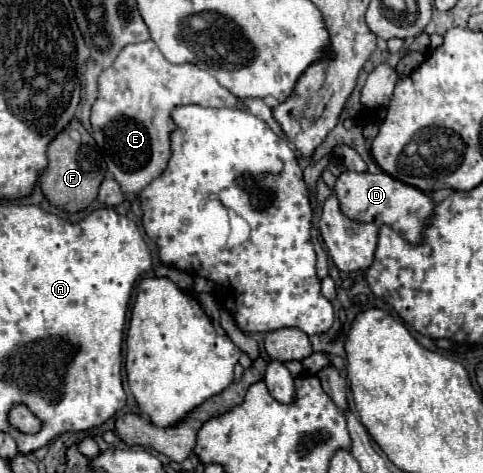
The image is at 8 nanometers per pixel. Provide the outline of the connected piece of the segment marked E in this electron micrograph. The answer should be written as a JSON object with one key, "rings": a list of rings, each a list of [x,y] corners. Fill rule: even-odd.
{"rings":[[[145,40],[139,44],[129,44],[121,50],[117,60],[99,76],[99,96],[91,108],[91,126],[93,138],[105,156],[107,172],[119,182],[127,200],[135,200],[139,192],[151,184],[165,168],[171,158],[171,132],[175,130],[175,122],[171,118],[171,110],[181,104],[199,104],[199,106],[227,106],[227,108],[245,108],[241,98],[223,88],[209,72],[193,66],[193,64],[171,64],[159,52],[153,40]]]}

